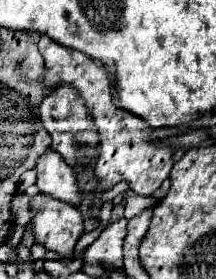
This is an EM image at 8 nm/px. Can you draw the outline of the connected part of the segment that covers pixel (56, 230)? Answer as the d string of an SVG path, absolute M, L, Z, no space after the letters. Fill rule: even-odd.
M36 195L30 203L30 213L36 243L54 251L58 259L72 259L74 247L84 233L82 211L74 205Z

